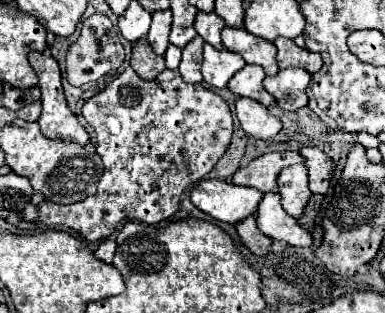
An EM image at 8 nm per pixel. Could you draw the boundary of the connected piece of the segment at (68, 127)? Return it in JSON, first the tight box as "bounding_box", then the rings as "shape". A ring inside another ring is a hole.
{"bounding_box":[29,53,89,145],"shape":[[[29,53],[29,63],[35,69],[39,77],[39,89],[41,89],[41,103],[43,113],[39,117],[41,133],[47,139],[65,139],[79,145],[89,143],[89,133],[83,129],[79,119],[69,111],[61,87],[61,71],[57,61],[51,55],[43,53]]]}

